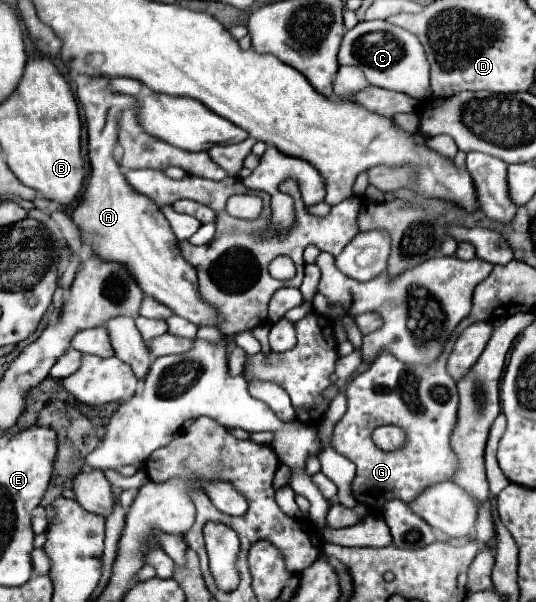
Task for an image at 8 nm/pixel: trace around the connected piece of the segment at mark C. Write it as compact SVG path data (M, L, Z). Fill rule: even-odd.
M385 20L359 22L355 28L347 30L339 50L341 66L359 66L367 76L369 84L409 94L413 98L429 98L433 92L429 88L429 62L425 58L423 46L415 34L405 28L393 26Z

